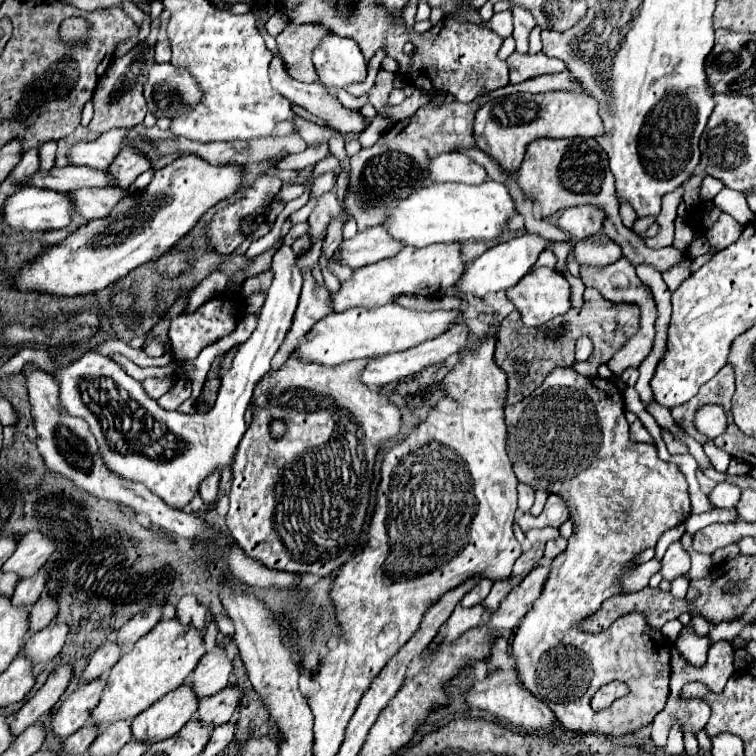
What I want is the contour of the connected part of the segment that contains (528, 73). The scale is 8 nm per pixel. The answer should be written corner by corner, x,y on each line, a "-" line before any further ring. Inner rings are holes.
513,52
507,58
507,66
509,66
509,82
511,84
519,84
523,80
529,80
529,78
535,78
541,74
565,70
565,64
561,60
547,58
547,56
543,56
543,52
537,52
537,54

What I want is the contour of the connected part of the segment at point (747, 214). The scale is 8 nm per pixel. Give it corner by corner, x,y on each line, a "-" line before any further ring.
723,188
715,198
715,208
719,208
721,212
727,212
731,214
735,220
739,220
743,226
747,226
751,220
753,220
753,212
751,208
747,206
745,202
745,194
737,192
737,190
729,190
729,188

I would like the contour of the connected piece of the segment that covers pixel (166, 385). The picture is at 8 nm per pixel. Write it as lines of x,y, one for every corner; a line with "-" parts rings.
147,378
147,380
143,382
145,392
147,392
153,400
161,398
163,394
167,394
167,392
171,390
171,386
173,386
173,378

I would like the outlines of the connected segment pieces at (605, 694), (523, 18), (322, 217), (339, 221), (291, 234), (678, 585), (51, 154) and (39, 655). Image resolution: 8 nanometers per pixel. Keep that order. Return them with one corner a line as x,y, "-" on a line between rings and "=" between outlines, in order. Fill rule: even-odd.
611,682
611,684
603,686
603,688
593,696
591,706
593,706
595,710
603,710
603,708
611,706
617,698
621,698
621,696
625,696
625,694
627,694
627,686
625,686
623,682
=
515,4
511,8
513,12
513,38
517,42
517,50
529,50
529,32
533,30
535,26
535,18
521,6
521,4
=
325,192
323,196
319,196
317,206
313,208
309,222
311,222
311,232
313,232
313,242
317,242
321,238
321,234
325,232
327,224
331,222
331,218
335,216
335,212
339,212
341,206
337,204
337,196
335,192
=
333,218
331,226
327,228
327,236
325,236
325,242
323,242
323,254
329,258
337,248
339,244
343,242
343,218
=
308,222
293,225
283,239
283,245
291,246
291,244
293,244
293,241
295,241
299,236
305,235
308,229
=
681,576
681,578
673,580
671,586
673,586
671,594
673,594
675,598
685,598
685,594
687,594
687,586
689,586
689,578
687,578
687,576
=
53,140
41,146
41,150
39,150
41,170
49,170
55,166
55,150
57,150
57,142
53,142
=
53,622
47,628
39,630
37,634
29,636
21,654
31,658
33,664
43,664
61,652
65,638
67,638
67,632
69,632
67,624
55,624

